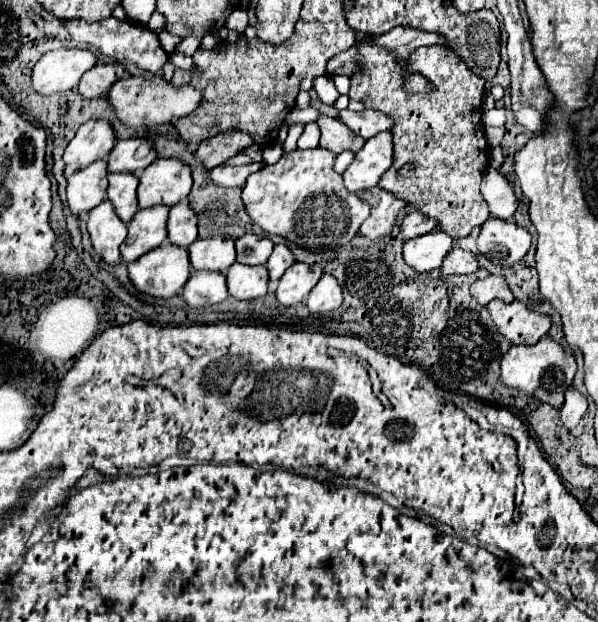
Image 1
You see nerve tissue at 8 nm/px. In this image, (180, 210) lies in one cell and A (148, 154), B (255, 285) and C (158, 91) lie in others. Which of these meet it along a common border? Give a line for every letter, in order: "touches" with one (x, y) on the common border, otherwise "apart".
A: apart
B: apart
C: apart

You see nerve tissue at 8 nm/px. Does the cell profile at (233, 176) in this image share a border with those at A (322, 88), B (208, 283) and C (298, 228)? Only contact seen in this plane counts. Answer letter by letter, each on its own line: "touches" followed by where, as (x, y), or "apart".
A: apart
B: apart
C: touches (251, 174)

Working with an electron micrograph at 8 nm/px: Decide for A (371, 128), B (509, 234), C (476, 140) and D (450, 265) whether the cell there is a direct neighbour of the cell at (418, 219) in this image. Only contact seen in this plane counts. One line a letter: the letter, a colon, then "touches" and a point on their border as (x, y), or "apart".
A: apart
B: apart
C: touches (427, 216)
D: apart

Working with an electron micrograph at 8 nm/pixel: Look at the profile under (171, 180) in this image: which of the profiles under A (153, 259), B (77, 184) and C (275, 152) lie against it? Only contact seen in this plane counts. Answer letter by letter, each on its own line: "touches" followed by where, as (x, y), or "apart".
A: apart
B: apart
C: apart

